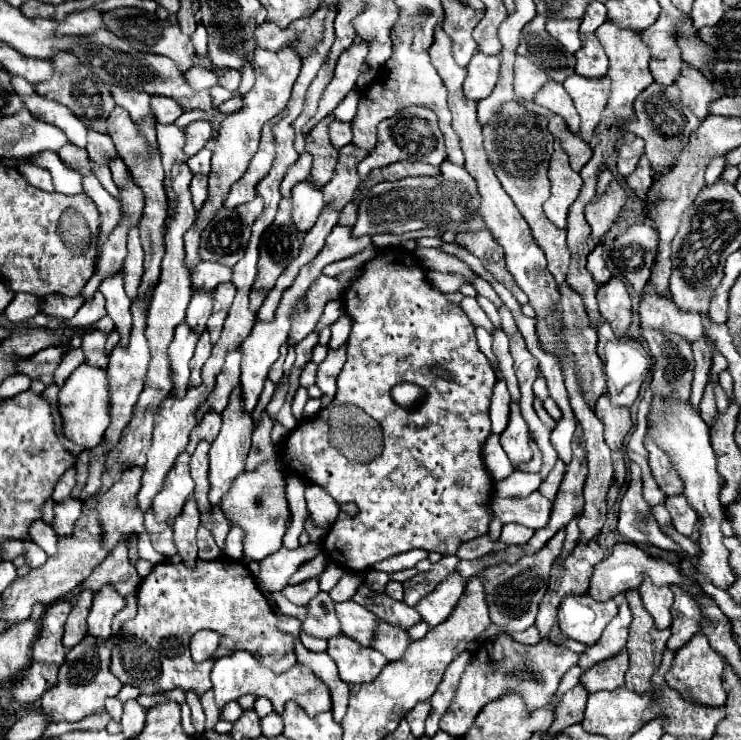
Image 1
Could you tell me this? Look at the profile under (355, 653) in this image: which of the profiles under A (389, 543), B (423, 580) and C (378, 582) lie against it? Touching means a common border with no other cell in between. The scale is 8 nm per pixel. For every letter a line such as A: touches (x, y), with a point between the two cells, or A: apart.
A: apart
B: apart
C: apart

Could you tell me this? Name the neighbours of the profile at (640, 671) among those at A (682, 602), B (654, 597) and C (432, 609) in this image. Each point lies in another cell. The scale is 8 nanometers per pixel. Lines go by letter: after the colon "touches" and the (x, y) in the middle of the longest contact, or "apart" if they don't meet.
A: touches (668, 637)
B: touches (649, 612)
C: apart

